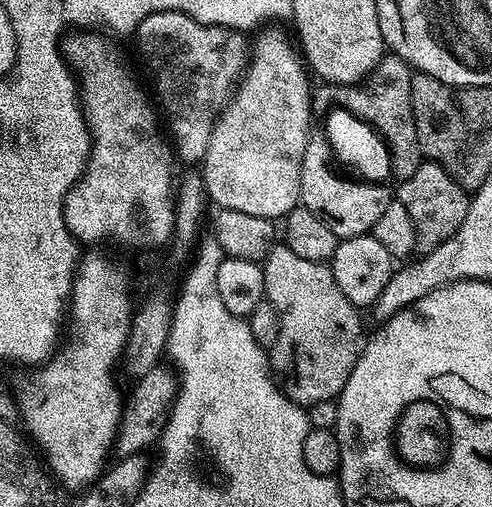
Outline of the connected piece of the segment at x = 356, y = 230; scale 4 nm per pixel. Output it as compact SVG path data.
M324 133L309 134L306 153L302 153L302 169L300 170L300 203L314 217L326 221L330 229L334 229L337 240L349 239L355 235L366 235L371 232L374 221L382 217L386 205L394 198L379 182L365 182L360 177L347 179L336 172L333 151Z

